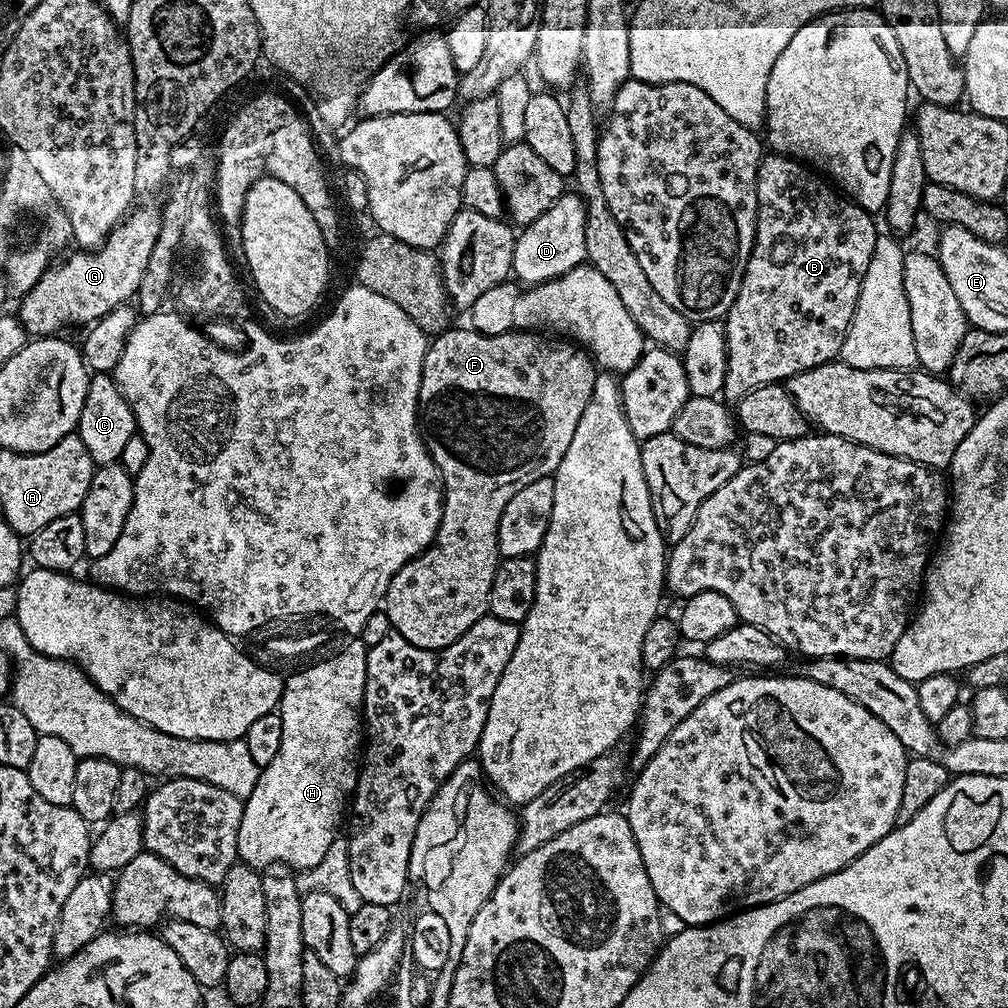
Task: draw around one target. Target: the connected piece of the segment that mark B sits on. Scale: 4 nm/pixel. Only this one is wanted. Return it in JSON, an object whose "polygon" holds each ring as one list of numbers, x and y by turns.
{"polygon":[[768,154,761,159,756,179,756,233,752,243,752,253,746,262,746,270,742,274,742,286,730,310,722,318,724,337,728,343,726,378,722,393,725,401,739,402,747,392,758,386,786,382,794,374,805,372,819,364,835,361,839,357,846,334,850,330,850,322,854,318,854,310,858,306,858,294,862,290,862,278,866,274,866,266,870,266,870,258,874,254,878,229,872,220,875,220,873,213,841,194,827,179,821,178,811,167,805,166,801,161,779,154]]}

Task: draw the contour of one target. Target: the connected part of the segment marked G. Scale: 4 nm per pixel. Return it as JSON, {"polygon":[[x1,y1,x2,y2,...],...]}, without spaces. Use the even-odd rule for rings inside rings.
{"polygon":[[137,207,129,211,124,219,116,225,116,228,106,237,103,244,95,250,76,250,69,260,61,264,53,263,38,278,38,282,29,292,23,293,18,311,20,325,24,327,29,337,39,338,63,333,63,328,71,324,84,324,91,326,103,318,107,312,114,310,119,304,127,304,133,299,134,294,139,290,139,283,146,273,146,264,150,259,154,242,158,241,160,224,160,212,147,212,146,209]]}

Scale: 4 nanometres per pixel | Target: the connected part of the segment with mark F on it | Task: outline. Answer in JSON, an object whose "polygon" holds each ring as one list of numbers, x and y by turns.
{"polygon":[[471,326,465,328,449,327,448,331,441,332,428,345,428,353,422,366,422,382,420,383,420,407,418,409,418,424,422,429,424,445,440,471,440,482,444,485,444,509,436,536,432,545,422,554,418,554,390,582,382,601,382,612,388,615,391,631,397,632,406,642,431,652,450,646,474,622,478,622,488,612,490,586,494,582,496,567,502,559,498,546,498,522,502,518,502,510,506,510,506,502,522,490,522,486,530,486,530,482,538,482,538,478,546,478,555,473,558,462,562,462,562,454,566,454,566,446,570,446,570,438,574,438,574,430,578,430,578,418,582,418,582,410,586,410,586,402,590,402,590,394,594,390,594,382,598,375,597,365,591,355,581,345,567,338,553,338,548,334,541,334,535,330,513,330,503,332,497,336,487,336,476,331]]}

